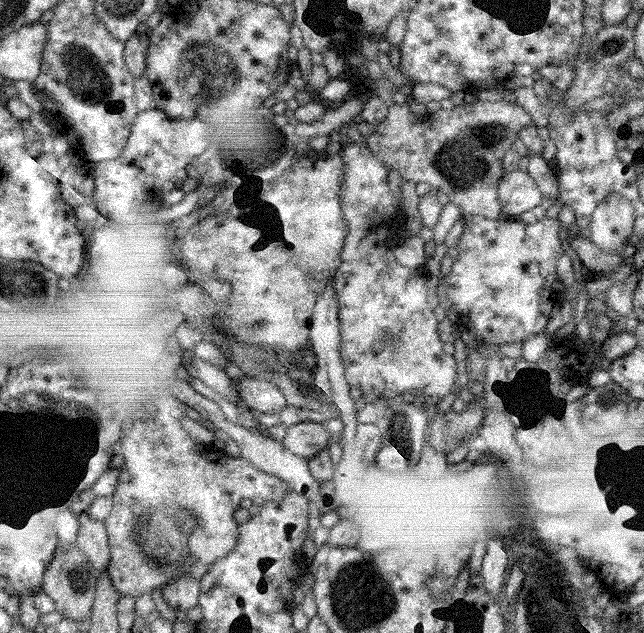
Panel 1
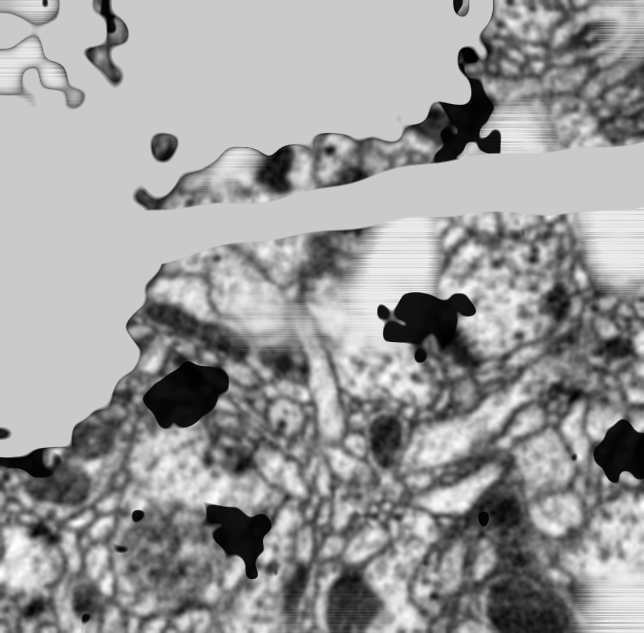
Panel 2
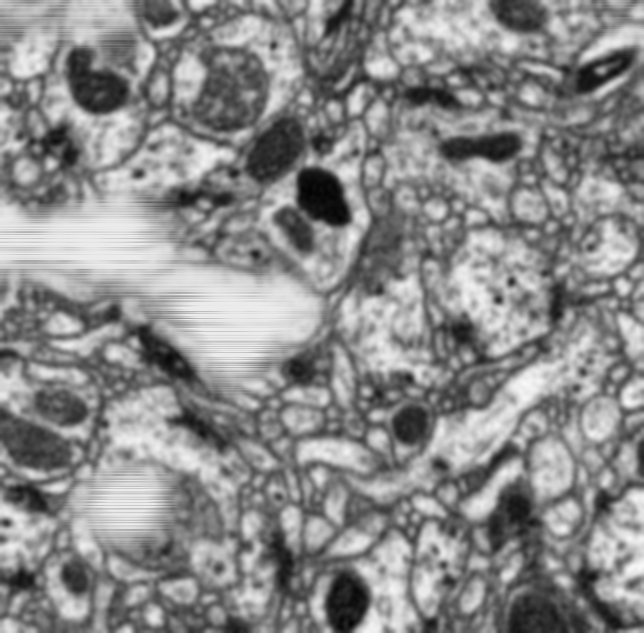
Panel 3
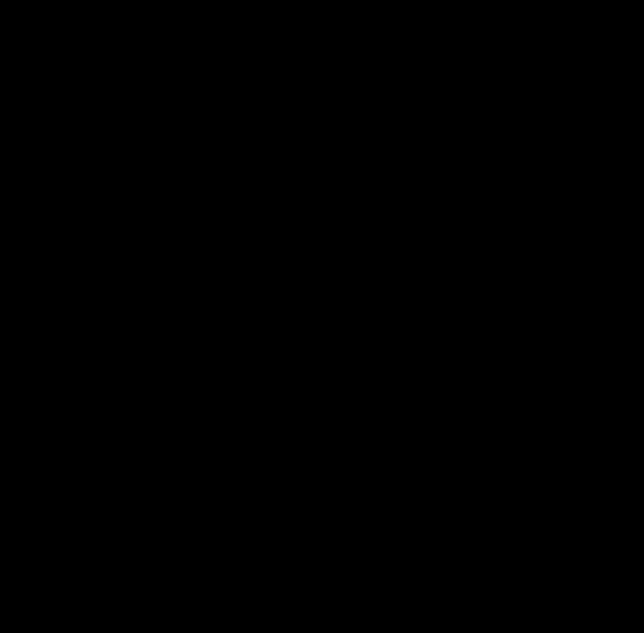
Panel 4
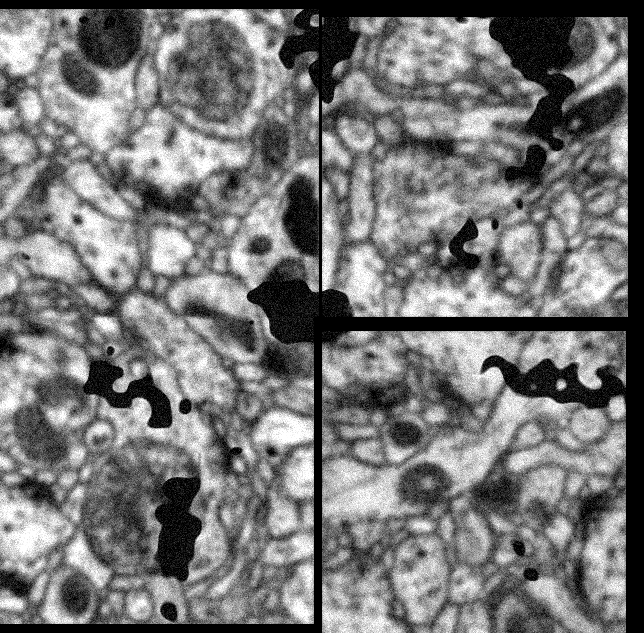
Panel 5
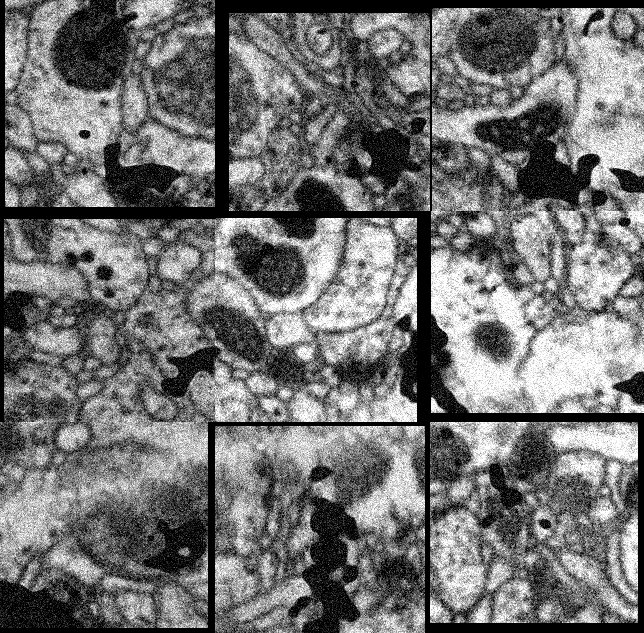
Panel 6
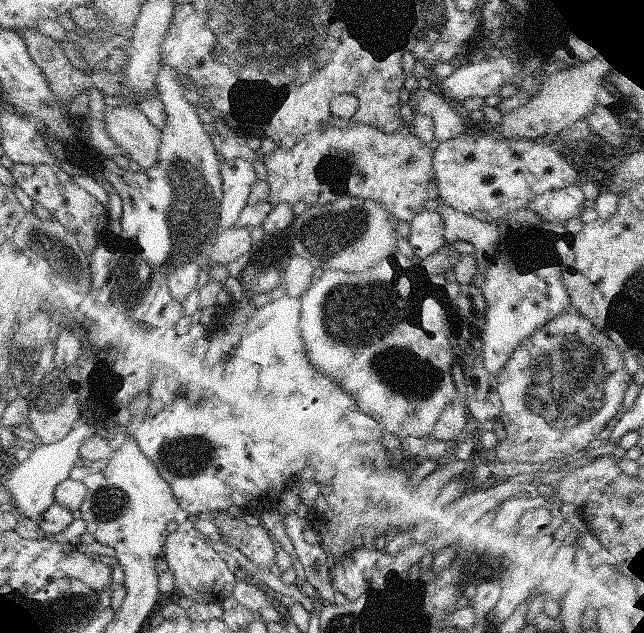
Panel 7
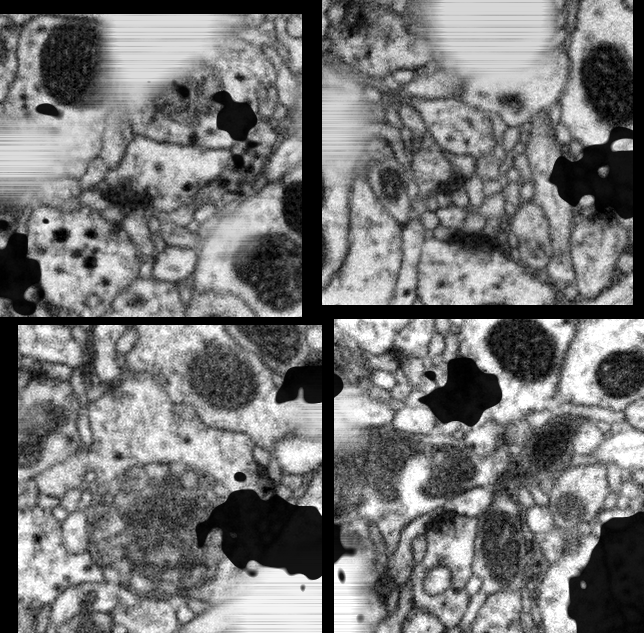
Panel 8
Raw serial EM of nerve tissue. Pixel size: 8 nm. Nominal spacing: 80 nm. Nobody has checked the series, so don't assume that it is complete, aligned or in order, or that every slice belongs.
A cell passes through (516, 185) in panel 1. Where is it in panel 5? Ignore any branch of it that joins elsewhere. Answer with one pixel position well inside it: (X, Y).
(519, 249)

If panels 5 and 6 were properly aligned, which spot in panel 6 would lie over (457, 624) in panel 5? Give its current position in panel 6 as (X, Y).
(496, 606)

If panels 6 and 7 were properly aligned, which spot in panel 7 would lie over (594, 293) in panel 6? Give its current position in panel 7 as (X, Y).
(183, 553)

